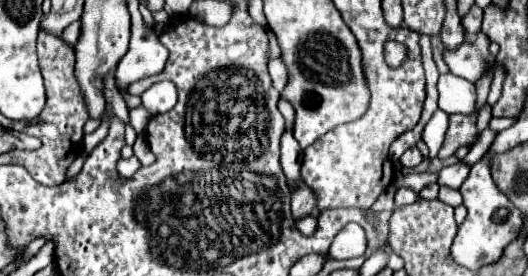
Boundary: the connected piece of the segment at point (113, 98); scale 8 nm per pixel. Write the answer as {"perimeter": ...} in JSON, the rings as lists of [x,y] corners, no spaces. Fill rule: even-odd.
{"perimeter":[[[109,73],[106,75],[103,79],[103,83],[106,104],[110,106],[114,115],[122,120],[123,123],[127,123],[129,121],[129,110],[116,86],[114,74]]]}

